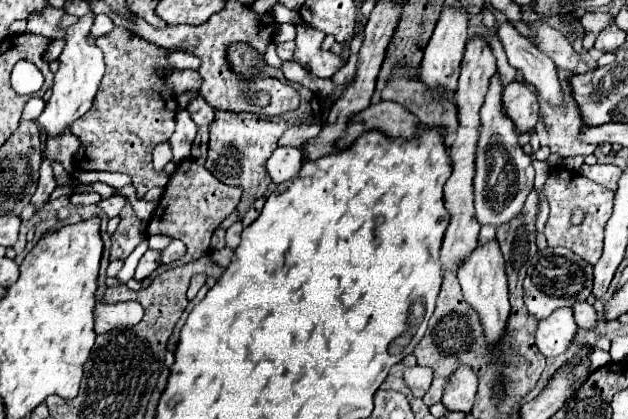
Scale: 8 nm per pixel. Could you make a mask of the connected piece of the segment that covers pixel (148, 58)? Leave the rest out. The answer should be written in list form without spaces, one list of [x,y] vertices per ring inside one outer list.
[[[114,28],[112,32],[96,38],[96,46],[104,52],[106,74],[92,108],[72,124],[74,136],[82,144],[74,166],[76,170],[128,174],[132,176],[136,196],[142,200],[150,188],[164,188],[168,180],[164,172],[154,170],[152,150],[156,144],[170,140],[174,134],[174,116],[178,104],[176,94],[167,85],[162,70],[172,68],[168,54],[182,48],[162,48],[150,44],[144,38],[130,36],[124,28]]]

